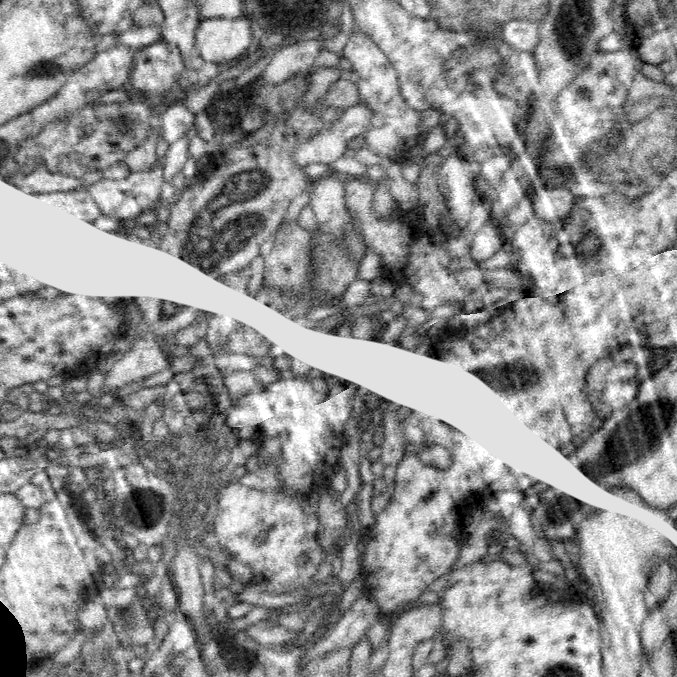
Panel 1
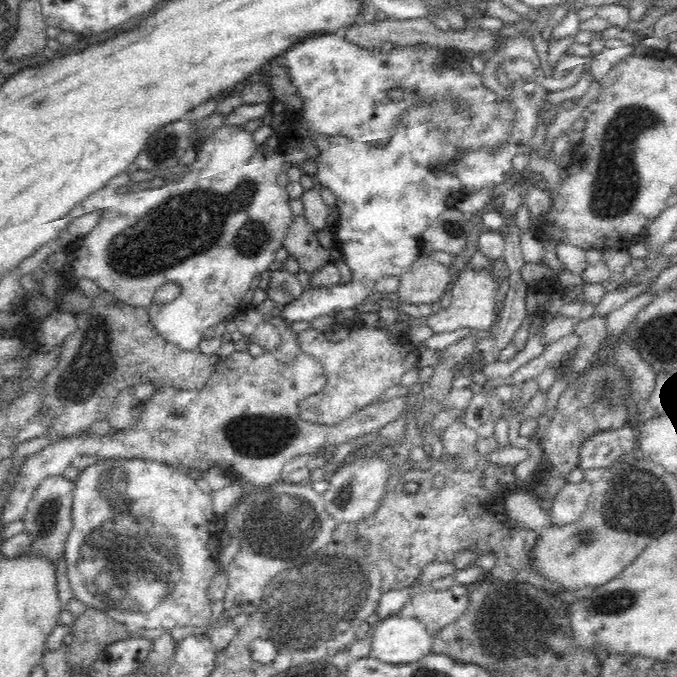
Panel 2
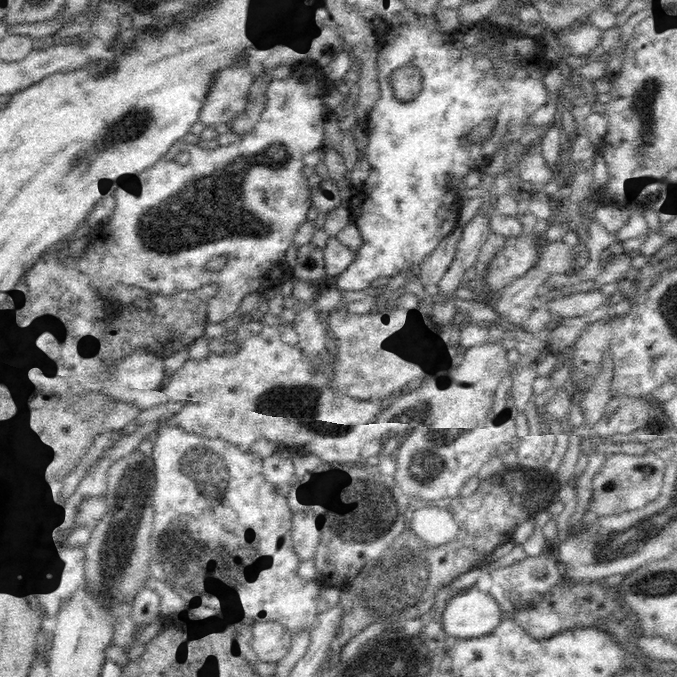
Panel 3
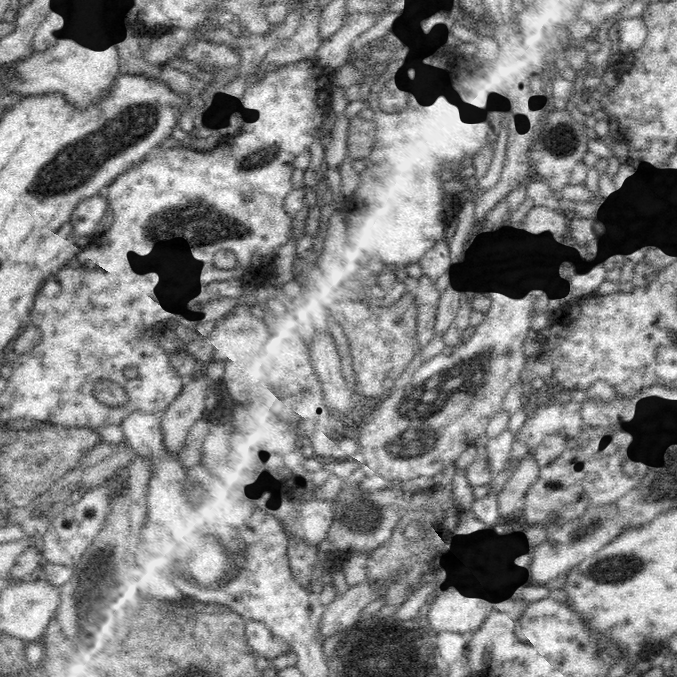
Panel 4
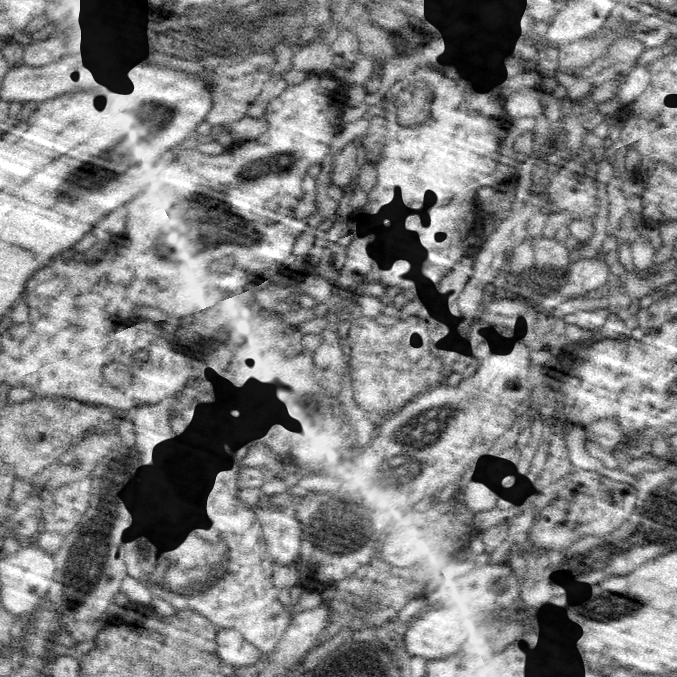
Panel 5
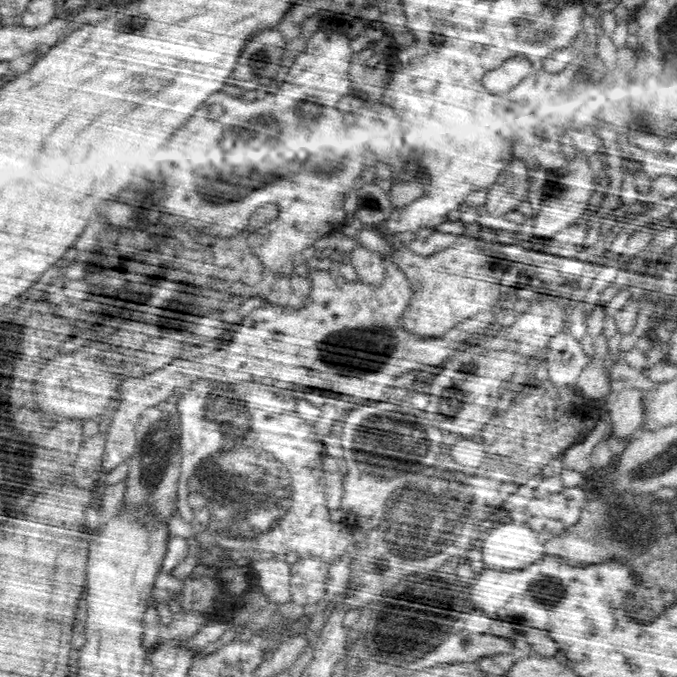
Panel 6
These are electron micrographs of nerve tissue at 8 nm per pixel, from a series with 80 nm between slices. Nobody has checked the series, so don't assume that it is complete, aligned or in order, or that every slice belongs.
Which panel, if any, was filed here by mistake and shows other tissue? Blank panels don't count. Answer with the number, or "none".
none

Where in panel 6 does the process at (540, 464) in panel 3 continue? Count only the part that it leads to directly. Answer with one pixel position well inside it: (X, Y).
(565, 358)

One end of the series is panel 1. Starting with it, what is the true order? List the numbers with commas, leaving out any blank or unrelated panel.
1, 4, 5, 3, 6, 2

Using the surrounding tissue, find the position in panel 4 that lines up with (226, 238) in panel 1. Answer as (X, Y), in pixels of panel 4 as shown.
(442, 388)

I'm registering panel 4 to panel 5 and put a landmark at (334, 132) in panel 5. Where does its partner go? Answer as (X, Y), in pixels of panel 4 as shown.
(323, 119)

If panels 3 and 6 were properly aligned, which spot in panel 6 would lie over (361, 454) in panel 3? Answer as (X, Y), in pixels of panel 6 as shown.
(387, 390)

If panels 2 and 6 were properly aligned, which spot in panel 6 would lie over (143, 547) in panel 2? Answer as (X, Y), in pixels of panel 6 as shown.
(253, 473)

